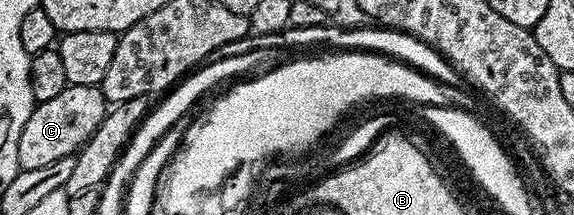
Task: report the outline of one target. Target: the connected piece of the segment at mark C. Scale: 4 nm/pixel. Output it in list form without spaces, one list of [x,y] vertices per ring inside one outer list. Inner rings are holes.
[[[69,85],[55,99],[39,102],[33,108],[30,119],[26,119],[26,127],[22,127],[22,135],[18,139],[20,168],[46,167],[58,159],[79,153],[104,122],[105,116],[104,93],[94,85]]]

